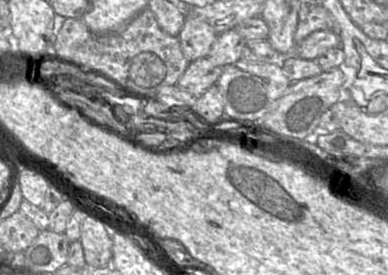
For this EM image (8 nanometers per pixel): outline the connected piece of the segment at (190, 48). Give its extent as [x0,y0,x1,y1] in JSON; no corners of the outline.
[178,16,216,62]

